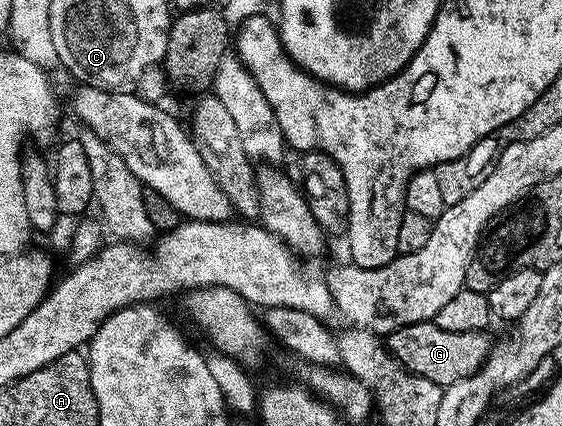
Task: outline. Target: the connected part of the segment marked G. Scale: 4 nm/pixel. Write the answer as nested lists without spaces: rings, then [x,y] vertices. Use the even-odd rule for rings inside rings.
[[[416,322],[391,331],[387,345],[400,366],[413,374],[423,376],[442,388],[471,376],[487,360],[491,349],[490,335],[483,330],[475,332],[443,332],[432,322]]]

